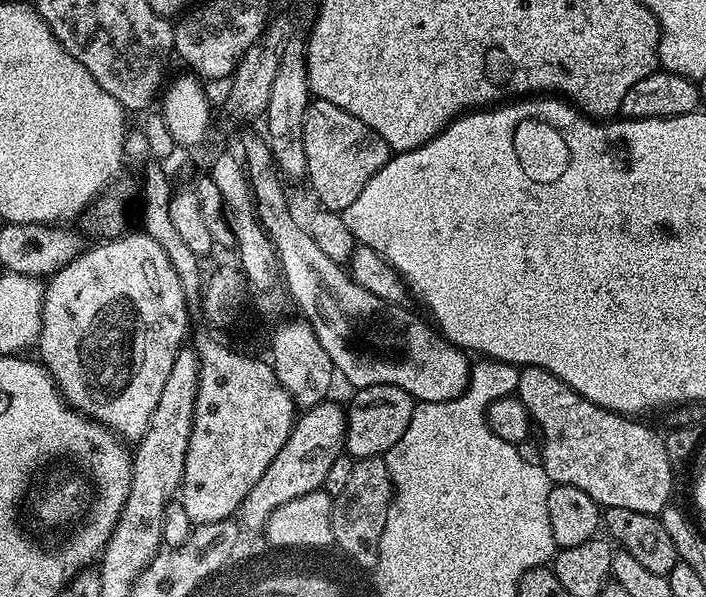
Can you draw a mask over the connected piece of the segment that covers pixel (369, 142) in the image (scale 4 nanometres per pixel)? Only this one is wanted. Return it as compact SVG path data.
M319 98L309 99L306 114L302 118L302 134L306 150L307 183L312 183L312 192L317 196L319 207L329 208L341 214L362 194L362 186L382 170L390 158L388 143L366 122L354 118L346 110Z

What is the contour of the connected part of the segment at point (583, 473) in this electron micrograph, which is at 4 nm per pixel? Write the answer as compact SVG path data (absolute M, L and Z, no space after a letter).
M520 368L515 395L526 406L535 427L544 435L544 459L542 465L552 484L578 486L604 508L638 510L651 516L663 513L669 507L672 496L672 475L674 469L664 449L664 441L636 418L620 415L600 408L594 402L582 398L566 382L562 382L545 368Z

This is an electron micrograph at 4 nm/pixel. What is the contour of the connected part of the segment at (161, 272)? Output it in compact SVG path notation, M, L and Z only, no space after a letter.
M128 230L115 238L108 238L103 242L96 242L100 244L94 245L89 252L88 249L81 251L80 255L75 256L64 268L60 268L52 273L44 289L44 309L42 310L42 326L40 327L40 339L38 341L38 349L40 348L41 356L39 356L39 359L42 361L44 367L48 369L49 374L52 376L52 381L56 383L56 387L60 389L60 395L63 396L64 401L66 401L71 408L87 416L88 419L97 420L99 424L105 424L111 432L116 433L116 435L125 442L139 442L146 434L146 430L150 426L150 418L154 414L154 406L158 406L158 398L162 395L162 386L166 386L166 378L170 374L170 366L174 366L174 358L179 354L182 345L185 343L184 335L190 332L190 324L188 328L190 309L186 298L182 298L182 282L178 282L178 274L174 270L174 266L170 264L170 258L166 258L166 253L162 250L162 246L158 246L158 242L154 242L154 238L150 238L143 230L137 230L137 232L132 231L133 230Z

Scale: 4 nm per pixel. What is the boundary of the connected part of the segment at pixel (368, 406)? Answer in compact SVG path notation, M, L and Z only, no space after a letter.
M374 385L355 389L352 401L346 404L348 434L344 438L347 455L361 460L371 456L384 456L406 433L414 407L414 399L406 390L394 385Z

